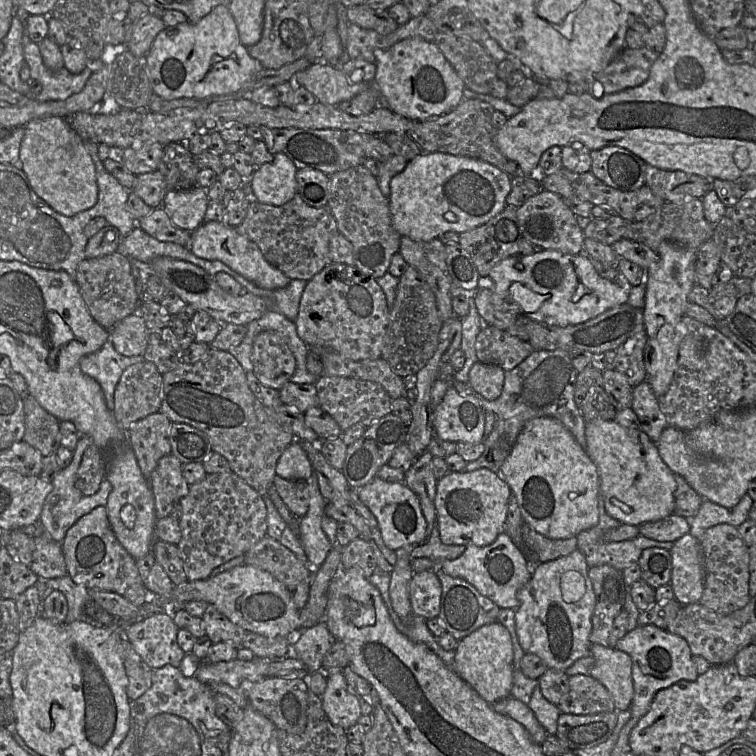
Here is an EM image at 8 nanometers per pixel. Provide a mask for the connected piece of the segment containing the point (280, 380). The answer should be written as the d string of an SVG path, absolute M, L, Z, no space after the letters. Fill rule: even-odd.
M272 330L262 331L253 341L253 373L265 386L282 389L296 370L296 359L286 338Z

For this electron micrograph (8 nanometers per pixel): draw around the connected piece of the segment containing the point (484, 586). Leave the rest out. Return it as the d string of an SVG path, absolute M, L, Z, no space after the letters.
M505 532L500 533L496 540L488 546L466 546L462 555L454 560L435 562L428 558L417 558L411 560L411 567L414 573L441 570L452 577L461 578L500 609L512 609L514 611L520 605L517 593L529 582L532 575L531 565Z

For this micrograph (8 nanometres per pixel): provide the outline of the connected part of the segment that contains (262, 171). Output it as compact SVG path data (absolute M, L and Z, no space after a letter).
M274 154L272 162L258 165L252 176L245 179L251 198L273 206L287 203L297 192L297 170L285 154Z

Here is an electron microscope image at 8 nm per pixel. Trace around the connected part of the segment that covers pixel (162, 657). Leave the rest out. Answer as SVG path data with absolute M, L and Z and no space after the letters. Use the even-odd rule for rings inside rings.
M158 613L145 620L124 626L124 635L136 653L150 668L157 669L166 665L179 668L186 654L177 643L178 630L179 628L170 615Z

